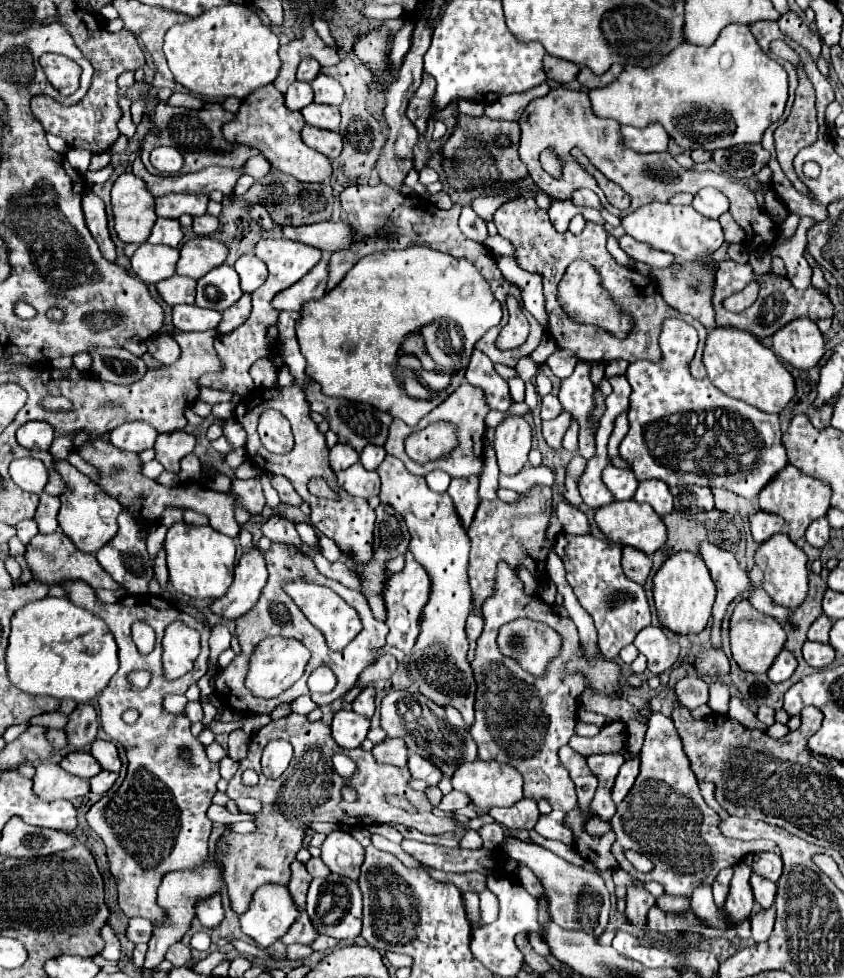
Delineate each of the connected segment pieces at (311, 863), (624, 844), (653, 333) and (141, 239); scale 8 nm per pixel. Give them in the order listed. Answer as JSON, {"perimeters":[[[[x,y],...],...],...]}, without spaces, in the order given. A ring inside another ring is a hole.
{"perimeters":[[[[310,858],[308,862],[306,862],[306,870],[314,876],[314,878],[326,878],[328,874],[330,874],[330,870],[328,870],[328,866],[320,860],[320,858]]],[[[654,712],[650,716],[640,753],[640,774],[630,794],[618,804],[618,812],[612,818],[612,828],[616,832],[612,854],[616,856],[620,868],[630,872],[634,878],[644,882],[654,880],[662,884],[664,892],[670,896],[692,896],[694,888],[712,886],[720,870],[738,864],[746,854],[773,851],[775,843],[770,840],[742,842],[720,834],[720,816],[704,802],[680,736],[676,734],[676,728],[668,724],[668,718],[662,714]],[[626,848],[648,856],[654,862],[654,870],[648,874],[638,872],[624,858]]],[[[520,196],[514,198],[506,204],[502,204],[496,212],[494,212],[494,222],[498,228],[498,234],[506,240],[510,240],[516,248],[514,258],[518,262],[518,266],[522,266],[522,270],[532,272],[532,274],[540,274],[542,276],[542,284],[544,284],[544,298],[546,298],[546,312],[550,314],[550,324],[546,328],[546,334],[556,342],[558,348],[568,348],[574,352],[574,356],[582,362],[612,362],[612,360],[626,360],[626,362],[636,362],[636,360],[650,360],[650,362],[658,362],[660,354],[660,346],[658,346],[658,336],[660,336],[660,326],[664,318],[681,318],[698,330],[698,349],[692,362],[690,363],[690,372],[694,378],[702,380],[706,378],[706,370],[702,363],[702,356],[706,341],[706,328],[697,320],[688,315],[682,315],[676,312],[674,308],[670,308],[662,294],[658,292],[658,286],[654,288],[654,280],[650,280],[650,292],[644,292],[642,288],[634,286],[632,276],[634,270],[618,264],[612,254],[606,250],[606,230],[594,222],[586,222],[584,230],[580,236],[574,236],[570,232],[560,234],[558,230],[554,230],[548,212],[536,206],[536,200],[532,196]],[[574,260],[588,260],[590,264],[594,264],[594,268],[600,272],[604,288],[616,298],[616,302],[630,310],[634,314],[636,326],[634,332],[624,338],[618,340],[614,336],[610,336],[608,332],[600,330],[600,328],[586,328],[580,324],[570,324],[568,316],[564,314],[564,310],[560,308],[558,300],[556,300],[556,292],[558,292],[558,282],[562,280],[566,268],[570,262]]],[[[126,172],[112,188],[114,230],[124,244],[144,244],[156,222],[154,198],[144,182]]]]}

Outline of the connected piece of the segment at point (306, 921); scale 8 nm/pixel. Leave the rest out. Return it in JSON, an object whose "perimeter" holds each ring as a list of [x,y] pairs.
{"perimeter":[[[300,912],[300,916],[296,918],[296,922],[290,926],[290,930],[280,938],[284,944],[312,944],[316,940],[318,932],[314,930],[310,918],[306,912]]]}

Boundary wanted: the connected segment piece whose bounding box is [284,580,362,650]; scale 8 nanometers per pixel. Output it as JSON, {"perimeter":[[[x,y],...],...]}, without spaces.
{"perimeter":[[[294,580],[294,582],[286,584],[284,590],[294,598],[294,602],[304,612],[304,616],[324,634],[328,648],[342,650],[362,630],[362,622],[356,616],[356,610],[352,606],[348,606],[346,602],[342,602],[342,598],[338,594],[334,594],[330,588],[318,586],[318,584],[308,584],[304,580]]]}

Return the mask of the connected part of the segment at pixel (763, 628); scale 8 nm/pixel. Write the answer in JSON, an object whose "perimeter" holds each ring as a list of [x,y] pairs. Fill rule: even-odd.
{"perimeter":[[[748,600],[738,602],[738,606],[734,608],[734,612],[730,616],[728,630],[730,630],[728,636],[730,636],[732,658],[736,660],[736,664],[742,670],[750,670],[752,674],[764,674],[772,666],[774,658],[778,656],[778,652],[784,648],[784,642],[786,642],[786,632],[780,626],[780,622],[772,616],[766,616],[766,614],[754,610]]]}

